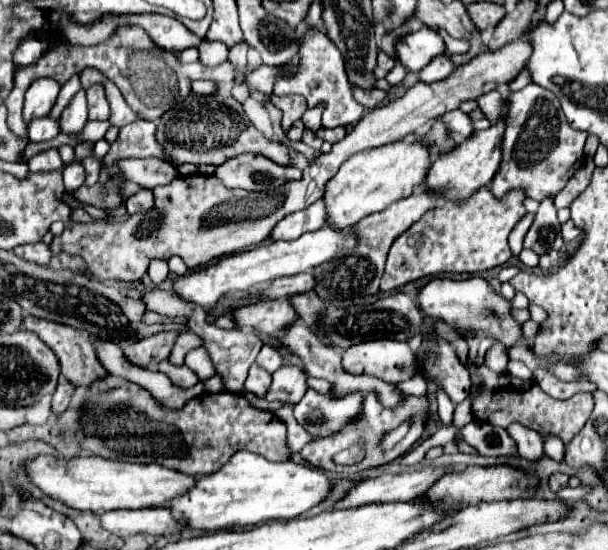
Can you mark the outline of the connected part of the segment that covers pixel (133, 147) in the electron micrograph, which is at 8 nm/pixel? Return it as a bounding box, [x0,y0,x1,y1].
[82,120,170,186]

